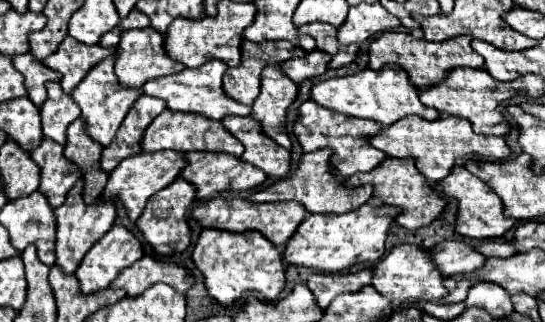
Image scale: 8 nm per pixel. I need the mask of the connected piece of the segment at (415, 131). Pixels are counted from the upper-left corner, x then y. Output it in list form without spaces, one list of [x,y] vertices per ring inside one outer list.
[[[408,115],[400,119],[400,123],[394,123],[394,133],[382,131],[370,137],[368,143],[384,151],[388,157],[412,157],[416,161],[418,171],[428,181],[444,179],[456,163],[462,163],[464,157],[470,157],[470,155],[478,155],[482,159],[508,159],[510,157],[510,149],[504,137],[476,135],[472,131],[472,125],[460,117],[440,117],[434,121],[428,121],[418,115]]]

